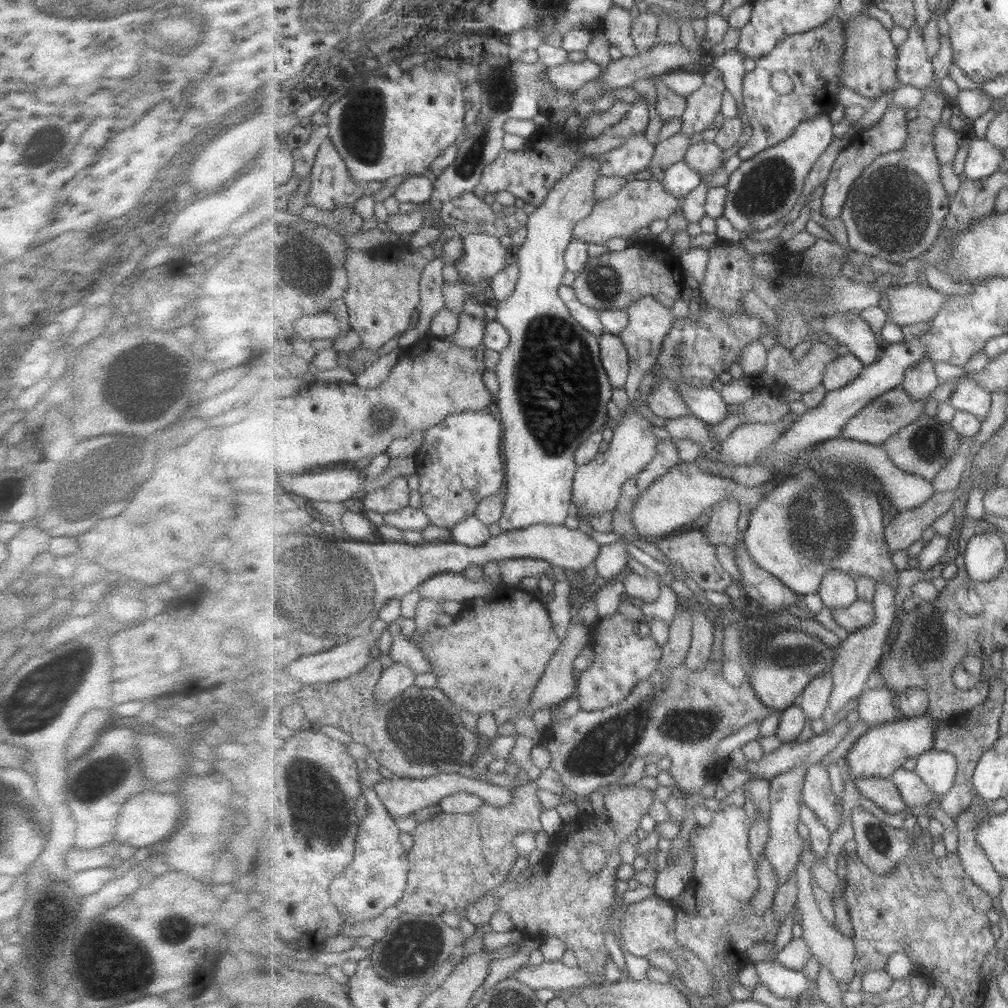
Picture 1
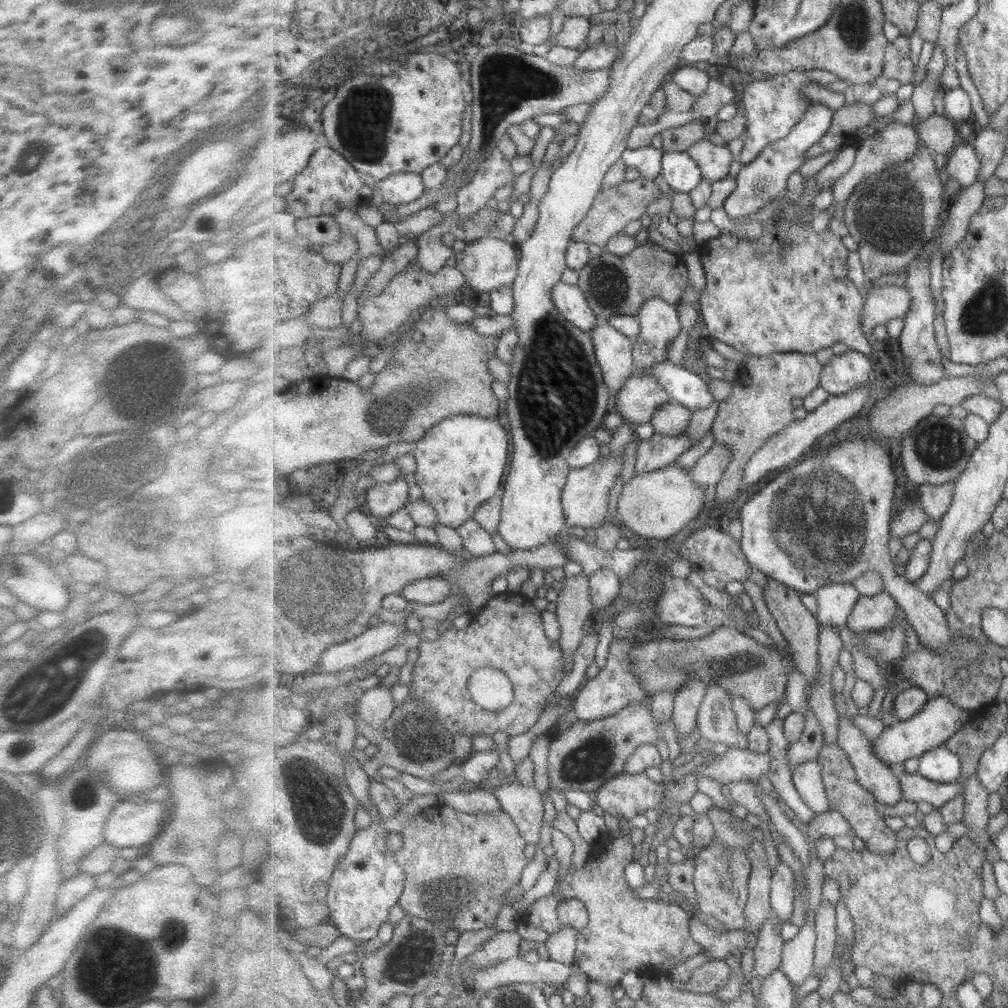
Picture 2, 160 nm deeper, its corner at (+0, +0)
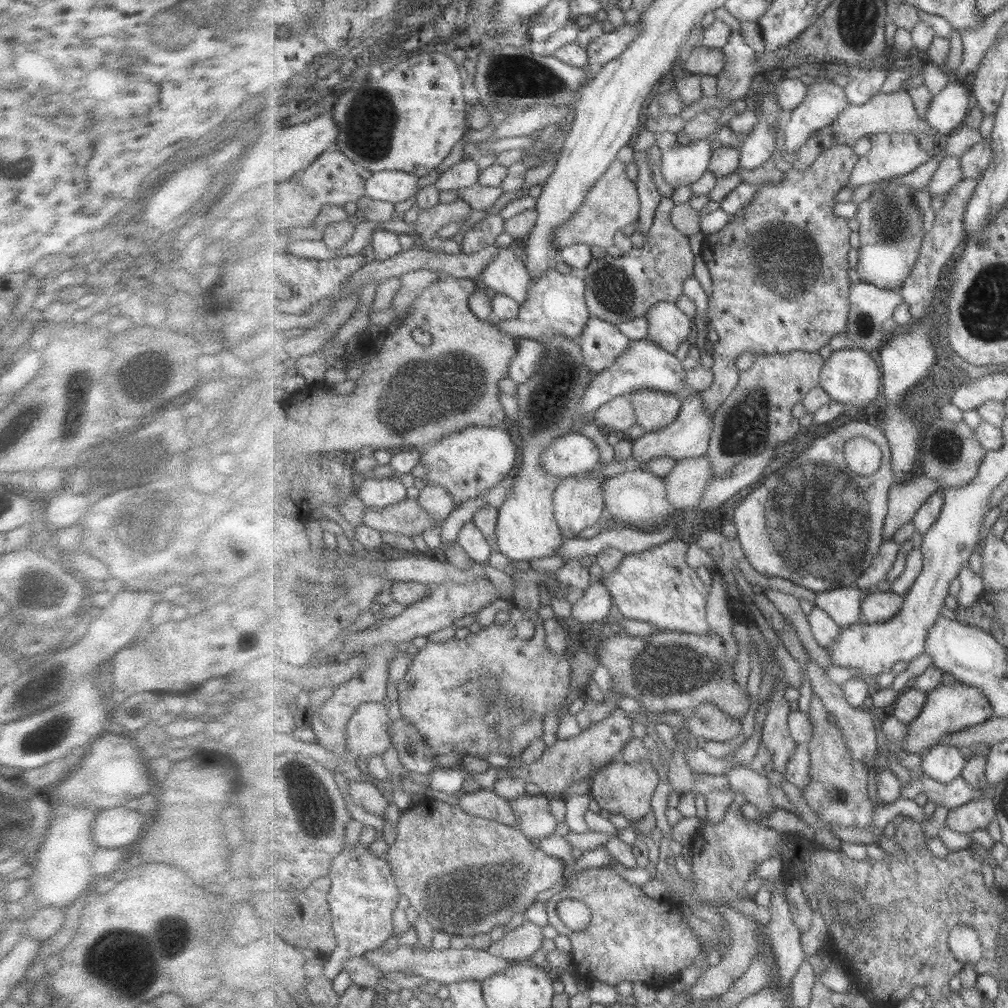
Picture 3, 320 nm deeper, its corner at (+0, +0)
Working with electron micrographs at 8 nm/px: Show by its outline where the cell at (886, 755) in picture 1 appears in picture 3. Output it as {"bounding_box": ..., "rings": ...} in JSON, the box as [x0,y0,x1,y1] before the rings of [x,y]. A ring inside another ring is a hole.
{"bounding_box":[901,683,994,754],"rings":[[[963,683],[940,684],[928,694],[921,714],[909,724],[908,737],[901,750],[909,754],[925,754],[944,736],[987,722],[994,716],[992,704],[981,690]]]}

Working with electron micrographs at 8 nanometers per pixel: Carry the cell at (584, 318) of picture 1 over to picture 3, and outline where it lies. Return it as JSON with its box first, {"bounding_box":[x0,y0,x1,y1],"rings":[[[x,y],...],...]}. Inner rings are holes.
{"bounding_box":[495,265,592,341],"rings":[[[553,265],[539,281],[532,283],[528,301],[520,305],[517,318],[511,321],[501,321],[495,326],[518,340],[545,341],[557,335],[579,340],[592,317],[586,301],[584,277],[577,278],[570,273],[562,274],[557,272],[557,266]]]}

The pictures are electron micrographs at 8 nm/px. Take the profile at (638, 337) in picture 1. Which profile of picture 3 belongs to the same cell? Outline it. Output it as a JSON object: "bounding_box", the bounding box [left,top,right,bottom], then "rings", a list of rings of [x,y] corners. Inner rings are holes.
{"bounding_box":[646,302,694,354],"rings":[[[660,302],[649,309],[646,317],[649,320],[647,342],[657,344],[671,354],[675,354],[683,342],[693,339],[694,320],[684,314],[675,303]]]}

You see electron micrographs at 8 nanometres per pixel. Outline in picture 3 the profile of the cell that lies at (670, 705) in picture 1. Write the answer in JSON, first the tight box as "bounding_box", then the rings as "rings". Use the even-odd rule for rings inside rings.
{"bounding_box":[503,708,633,796],"rings":[[[617,708],[607,718],[597,724],[582,730],[578,735],[568,739],[557,740],[552,746],[547,747],[543,754],[532,763],[520,764],[518,767],[510,767],[503,771],[504,775],[514,776],[523,782],[531,782],[537,785],[543,792],[559,796],[575,782],[581,782],[589,776],[593,780],[594,774],[599,773],[605,765],[619,759],[624,746],[633,738],[633,726],[631,713]]]}

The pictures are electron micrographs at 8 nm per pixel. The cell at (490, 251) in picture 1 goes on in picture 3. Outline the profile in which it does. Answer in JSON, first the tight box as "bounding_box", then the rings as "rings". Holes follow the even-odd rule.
{"bounding_box":[478,248,532,305],"rings":[[[500,248],[499,254],[495,260],[492,260],[483,274],[478,280],[484,284],[487,289],[494,290],[497,295],[505,295],[515,299],[520,305],[528,301],[529,293],[532,288],[532,274],[526,263],[523,263],[513,252],[508,248]]]}

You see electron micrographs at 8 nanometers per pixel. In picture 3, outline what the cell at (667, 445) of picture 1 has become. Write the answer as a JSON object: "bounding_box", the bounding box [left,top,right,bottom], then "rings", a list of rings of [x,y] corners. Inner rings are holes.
{"bounding_box":[633,393,714,470],"rings":[[[693,393],[683,402],[684,408],[681,409],[680,416],[671,425],[653,432],[645,432],[643,436],[634,440],[633,456],[641,469],[647,470],[651,460],[657,460],[661,457],[683,461],[707,456],[714,429],[714,416],[705,410],[703,398],[699,393]]]}

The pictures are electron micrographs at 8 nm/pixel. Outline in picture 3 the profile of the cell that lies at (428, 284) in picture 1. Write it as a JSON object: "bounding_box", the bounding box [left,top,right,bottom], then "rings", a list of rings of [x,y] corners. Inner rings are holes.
{"bounding_box":[461,215,505,254],"rings":[[[500,215],[483,217],[464,235],[461,251],[465,254],[473,254],[482,248],[495,244],[497,236],[505,233],[505,219]]]}

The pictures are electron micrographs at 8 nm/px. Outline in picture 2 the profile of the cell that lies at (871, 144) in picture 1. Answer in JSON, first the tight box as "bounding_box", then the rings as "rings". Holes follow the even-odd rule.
{"bounding_box":[831,121,920,205],"rings":[[[899,121],[887,125],[881,132],[869,136],[863,142],[857,142],[855,161],[852,167],[831,185],[833,205],[840,205],[852,196],[853,191],[869,176],[888,173],[890,166],[905,162],[920,153],[920,138],[911,125],[905,125]]]}

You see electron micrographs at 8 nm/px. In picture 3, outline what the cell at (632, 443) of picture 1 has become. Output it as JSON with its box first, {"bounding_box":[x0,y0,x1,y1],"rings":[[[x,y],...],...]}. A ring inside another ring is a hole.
{"bounding_box":[555,476,604,538],"rings":[[[586,476],[560,480],[555,498],[556,521],[564,538],[576,538],[585,530],[599,522],[603,516],[604,481]]]}

